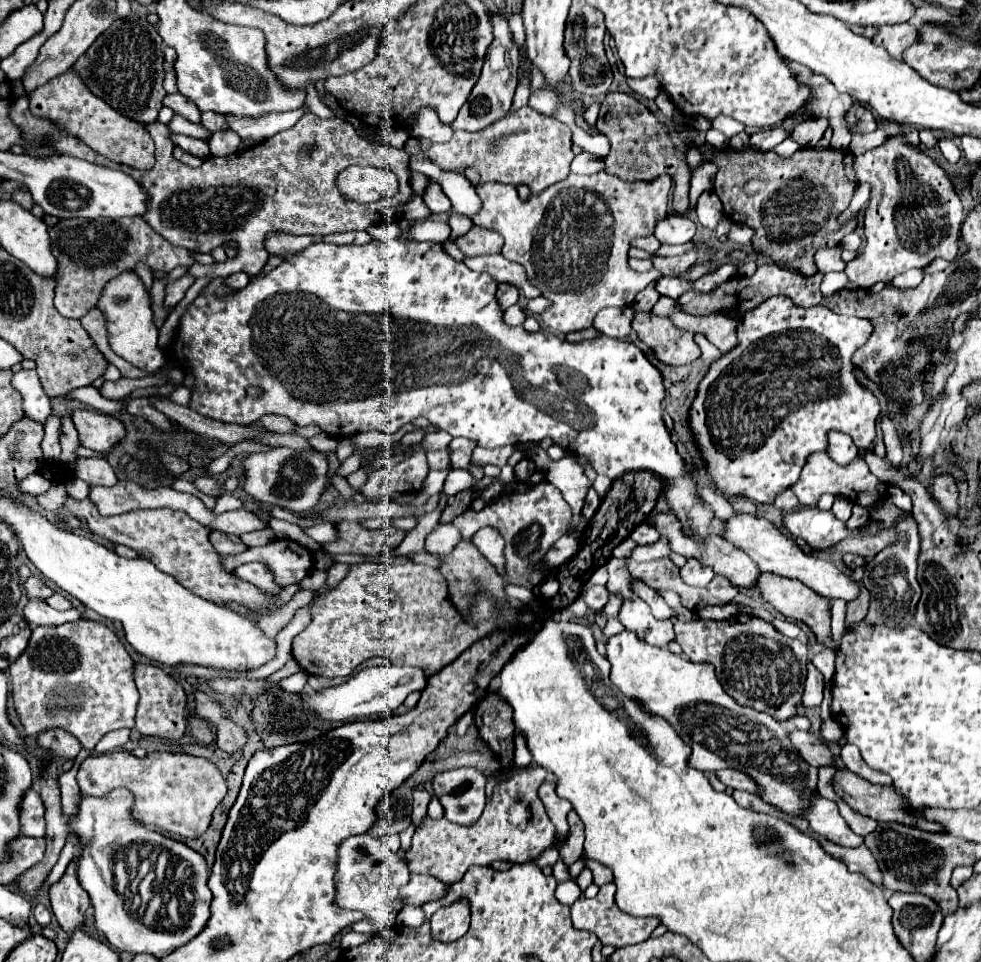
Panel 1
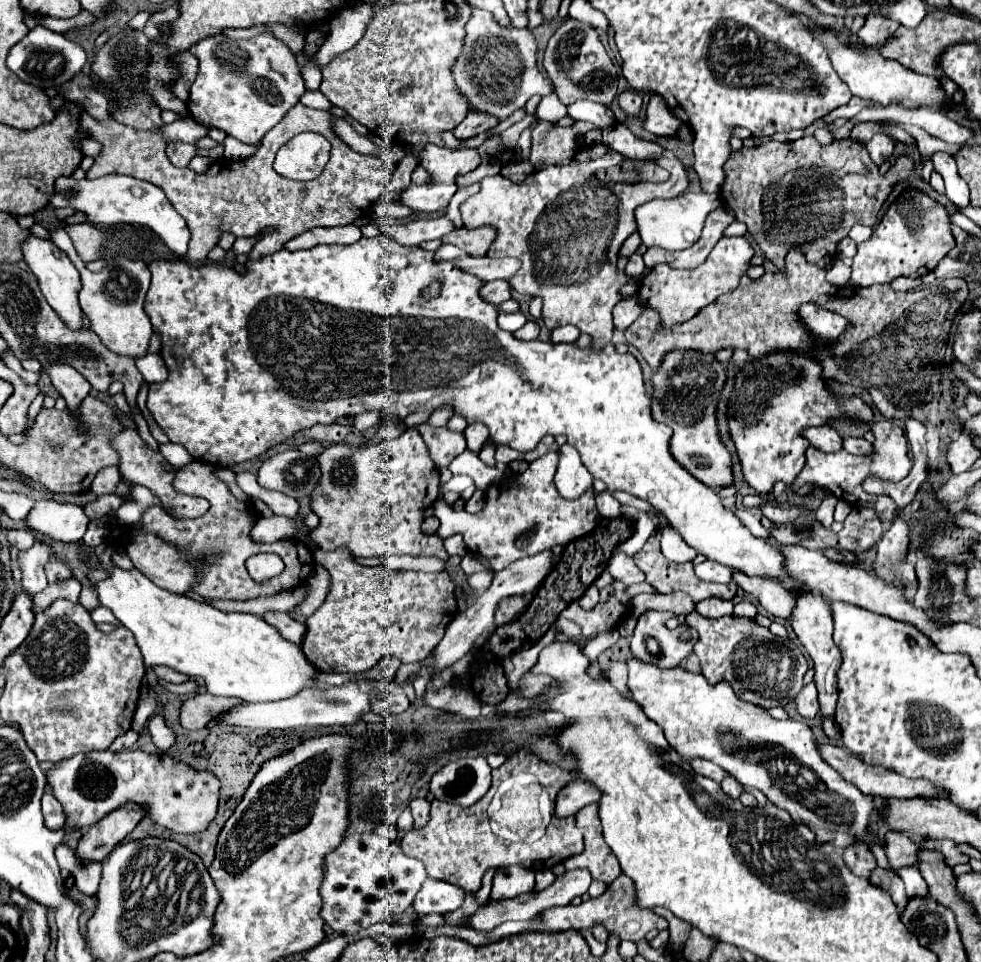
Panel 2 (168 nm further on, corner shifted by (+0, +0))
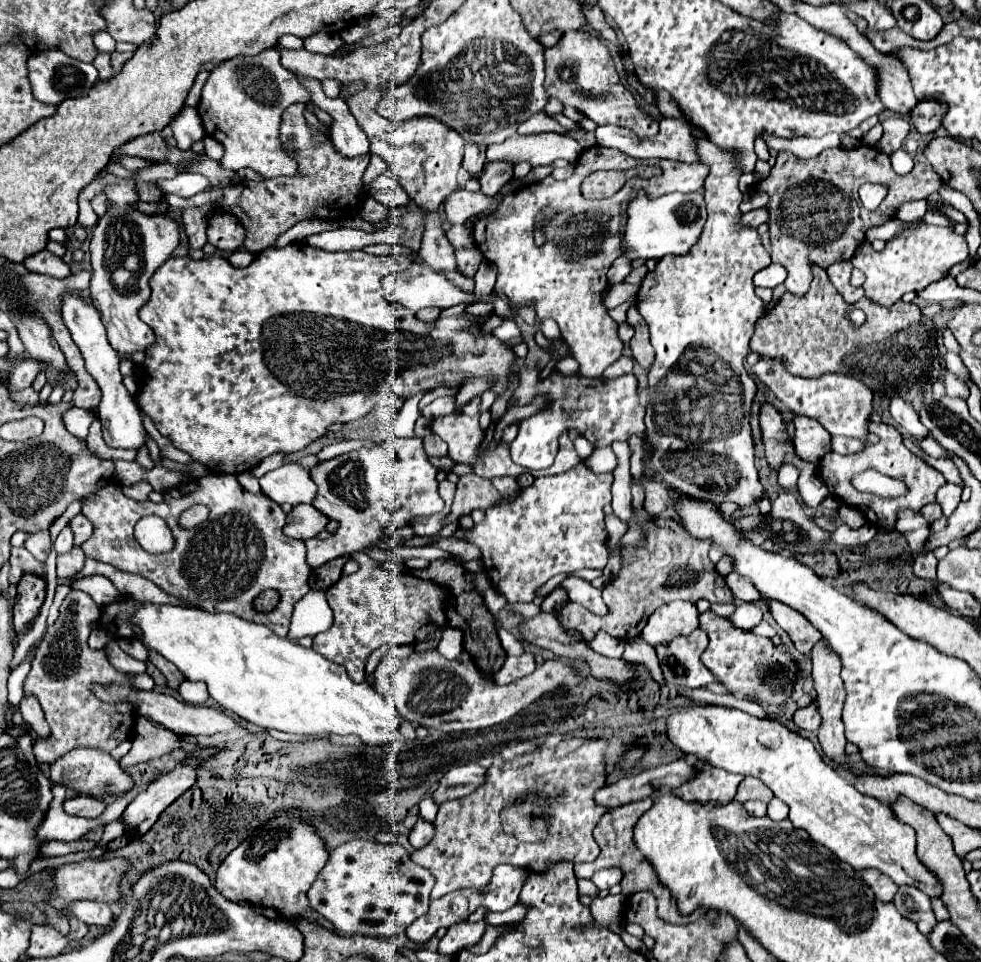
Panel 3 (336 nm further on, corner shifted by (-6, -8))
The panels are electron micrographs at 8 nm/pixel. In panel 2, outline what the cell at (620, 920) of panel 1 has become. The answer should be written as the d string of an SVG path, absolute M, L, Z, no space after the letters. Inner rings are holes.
M619 875L609 887L607 891L597 897L597 899L589 899L589 901L583 901L579 905L565 905L565 907L551 907L547 911L541 911L535 919L531 919L531 925L529 925L529 931L563 931L563 929L587 929L591 931L595 925L603 925L609 935L617 937L619 941L641 941L647 931L651 929L667 929L667 919L659 917L657 913L653 913L651 909L641 909L641 907L635 907L635 893L631 891L633 883L631 879L627 879L625 875Z

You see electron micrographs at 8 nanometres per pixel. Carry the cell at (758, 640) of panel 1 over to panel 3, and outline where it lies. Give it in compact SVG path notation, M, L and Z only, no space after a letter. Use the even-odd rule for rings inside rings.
M713 611L701 613L699 619L701 619L699 627L709 637L709 645L701 655L701 661L705 667L709 667L709 671L713 671L713 675L717 675L717 679L729 689L729 693L743 695L743 697L759 697L761 701L775 703L775 705L781 705L791 697L793 687L797 683L795 677L799 673L799 667L795 667L795 663L789 663L791 669L789 667L777 669L777 647L771 643L771 639L759 637L751 631L737 629L727 619L715 615ZM767 669L773 671L765 673ZM759 673L765 673L765 677L761 677Z

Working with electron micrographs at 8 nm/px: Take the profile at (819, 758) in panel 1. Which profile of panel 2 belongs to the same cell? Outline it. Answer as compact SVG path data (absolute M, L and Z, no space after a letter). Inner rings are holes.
M819 745L819 755L823 757L823 761L827 761L827 765L831 765L847 783L855 785L863 795L871 795L871 797L911 797L911 795L927 795L927 797L945 797L939 795L939 791L935 791L935 787L931 787L931 783L927 783L925 779L907 779L903 775L897 775L893 771L887 771L883 767L871 767L865 765L857 755L851 755L851 751L843 749L843 747L835 747L835 745Z

